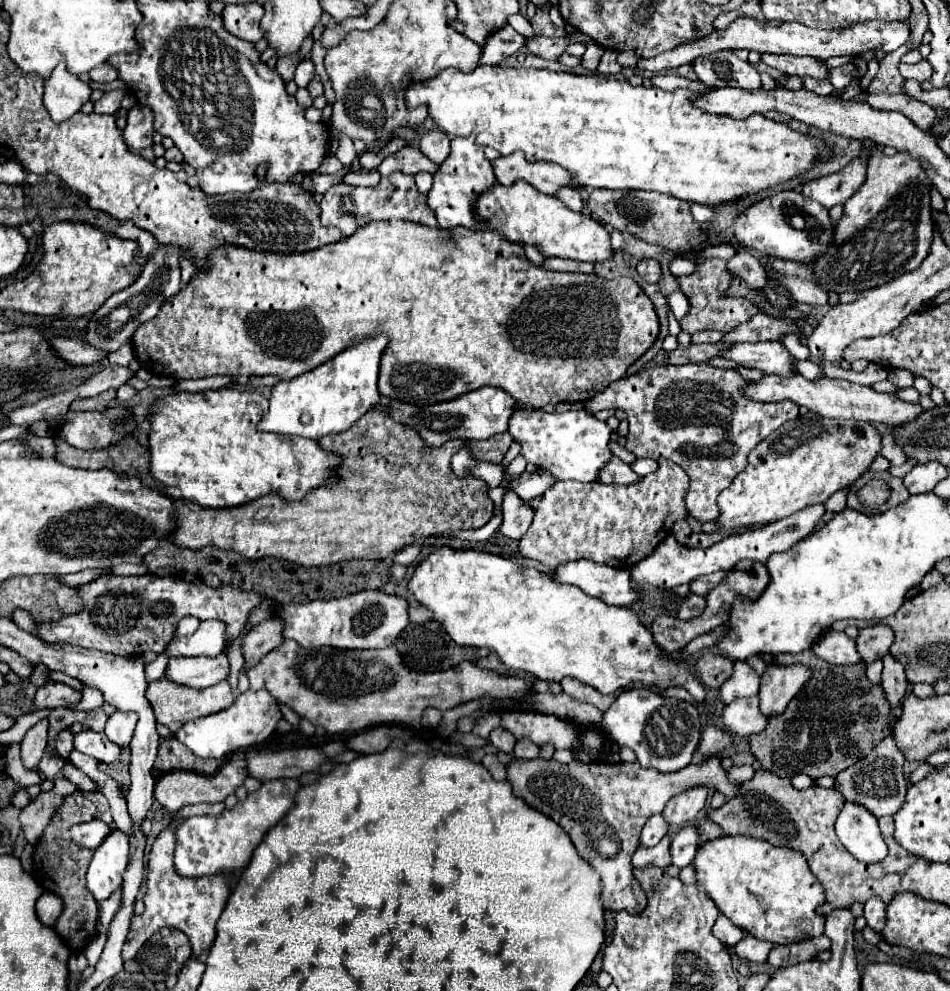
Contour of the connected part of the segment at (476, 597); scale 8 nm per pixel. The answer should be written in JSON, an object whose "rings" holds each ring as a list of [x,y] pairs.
{"rings":[[[448,545],[434,547],[424,561],[418,563],[412,579],[408,581],[408,591],[420,605],[432,611],[432,621],[440,623],[444,633],[448,633],[456,645],[488,647],[508,669],[524,671],[546,681],[572,677],[596,687],[606,695],[626,689],[632,681],[642,681],[646,685],[654,683],[660,689],[672,685],[684,687],[698,703],[702,703],[706,697],[704,685],[682,661],[668,661],[668,657],[654,643],[652,633],[638,621],[634,611],[606,605],[574,585],[558,585],[548,573],[538,569],[534,573],[532,567],[516,565],[500,555],[476,549],[452,549]]]}

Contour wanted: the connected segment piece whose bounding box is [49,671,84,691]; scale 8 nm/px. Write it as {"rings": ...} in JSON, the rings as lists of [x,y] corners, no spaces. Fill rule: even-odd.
{"rings":[[[49,671],[49,678],[54,682],[63,682],[76,690],[82,691],[84,688],[84,685],[78,679],[72,678],[62,672]]]}

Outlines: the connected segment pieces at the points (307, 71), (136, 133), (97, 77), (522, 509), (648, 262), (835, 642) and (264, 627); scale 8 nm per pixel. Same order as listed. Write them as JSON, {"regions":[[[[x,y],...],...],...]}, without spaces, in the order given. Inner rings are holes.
{"regions":[[[[308,59],[300,61],[300,65],[298,65],[298,69],[296,69],[296,77],[294,77],[296,85],[298,85],[298,87],[308,87],[308,83],[310,83],[314,77],[316,77],[314,63],[308,61]]],[[[134,105],[128,111],[128,125],[122,131],[122,135],[130,149],[140,151],[140,149],[152,147],[152,135],[154,135],[152,121],[154,121],[152,109],[148,109],[144,105]]],[[[108,63],[95,67],[89,73],[90,78],[98,83],[112,83],[114,79],[118,79],[116,69],[112,69]]],[[[508,491],[504,495],[504,503],[502,503],[502,525],[500,531],[510,537],[510,539],[520,539],[534,517],[534,509],[522,501],[514,491]]],[[[642,259],[640,263],[638,263],[638,273],[640,273],[640,277],[644,279],[644,281],[648,281],[648,283],[658,283],[660,281],[660,277],[662,277],[662,267],[660,267],[660,263],[656,261],[656,259]]],[[[834,629],[822,633],[812,645],[812,651],[816,657],[832,665],[854,665],[860,661],[854,641],[846,633],[838,633]]],[[[270,617],[266,621],[262,621],[260,625],[256,625],[246,637],[244,637],[244,645],[242,645],[242,651],[244,651],[244,661],[258,661],[262,659],[270,649],[276,649],[284,637],[282,637],[282,621],[276,619],[276,617]]]]}

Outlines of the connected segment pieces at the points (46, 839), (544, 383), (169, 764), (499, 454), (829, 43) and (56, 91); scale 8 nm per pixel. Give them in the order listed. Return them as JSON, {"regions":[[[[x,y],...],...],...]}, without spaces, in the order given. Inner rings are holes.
{"regions":[[[[80,791],[66,797],[62,807],[58,809],[54,819],[46,827],[44,835],[40,837],[36,851],[34,851],[34,877],[36,877],[36,881],[40,885],[44,885],[44,889],[56,893],[64,903],[64,911],[56,921],[56,931],[66,939],[66,943],[70,945],[72,951],[80,951],[82,947],[86,947],[96,937],[98,907],[96,907],[92,893],[88,891],[86,879],[84,879],[94,851],[72,845],[68,841],[68,829],[76,823],[92,821],[94,813],[96,813],[96,805],[92,801],[88,801]]],[[[400,219],[392,221],[372,221],[364,227],[360,227],[354,235],[340,239],[336,245],[324,245],[324,249],[314,249],[312,253],[260,253],[254,249],[240,249],[236,245],[222,245],[220,249],[212,249],[208,253],[208,269],[204,273],[196,271],[196,275],[190,279],[186,287],[182,287],[174,297],[164,301],[158,315],[140,329],[136,329],[132,337],[132,347],[136,353],[138,363],[142,369],[146,369],[154,377],[170,377],[170,379],[202,379],[202,377],[214,377],[224,375],[230,377],[238,385],[246,385],[250,377],[258,375],[276,375],[282,381],[290,381],[292,377],[298,377],[302,373],[308,373],[316,369],[318,365],[330,361],[338,353],[342,353],[346,347],[354,345],[358,339],[368,339],[376,335],[390,337],[388,347],[382,353],[380,361],[380,383],[378,391],[384,397],[392,397],[398,401],[406,401],[412,405],[434,405],[440,401],[454,399],[458,395],[464,395],[468,391],[480,389],[484,385],[500,387],[508,395],[512,395],[520,405],[540,409],[548,403],[562,402],[586,402],[596,393],[604,391],[610,381],[618,381],[626,375],[626,369],[642,355],[646,349],[654,343],[658,337],[658,317],[654,313],[652,301],[642,293],[636,281],[630,277],[618,277],[618,279],[602,279],[596,275],[584,275],[584,273],[552,273],[542,267],[536,267],[532,261],[526,259],[524,249],[520,243],[508,241],[502,233],[492,229],[468,229],[468,227],[452,227],[452,229],[440,229],[440,227],[426,227],[420,223],[408,223]]],[[[172,737],[172,739],[164,739],[160,743],[154,769],[162,771],[162,773],[170,773],[170,771],[176,771],[174,767],[206,767],[206,769],[192,769],[192,771],[212,775],[212,773],[216,773],[218,765],[220,763],[216,759],[202,759],[202,757],[194,755],[186,745],[182,745],[180,741],[176,741]]],[[[498,433],[496,437],[490,437],[486,441],[468,441],[472,445],[472,451],[476,453],[476,457],[484,459],[484,461],[496,461],[500,463],[508,451],[508,447],[512,445],[512,437],[508,433]]],[[[740,17],[732,21],[724,31],[714,31],[708,37],[702,37],[700,41],[688,41],[684,45],[678,45],[676,49],[668,49],[668,53],[660,53],[658,57],[650,59],[640,59],[638,67],[650,73],[658,71],[668,71],[674,67],[680,67],[684,63],[692,63],[696,57],[724,51],[724,49],[748,49],[748,51],[758,51],[758,53],[788,53],[788,55],[808,55],[814,59],[828,59],[836,57],[834,53],[852,53],[852,55],[862,55],[864,51],[874,51],[882,49],[886,53],[898,49],[902,43],[908,41],[910,35],[910,25],[908,21],[866,21],[852,25],[850,29],[840,29],[840,31],[824,31],[824,29],[810,29],[800,23],[782,23],[782,25],[768,25],[750,17]]],[[[62,63],[56,65],[50,79],[44,83],[44,107],[56,123],[68,121],[78,113],[82,105],[90,101],[90,95],[90,85],[70,75]]]]}

